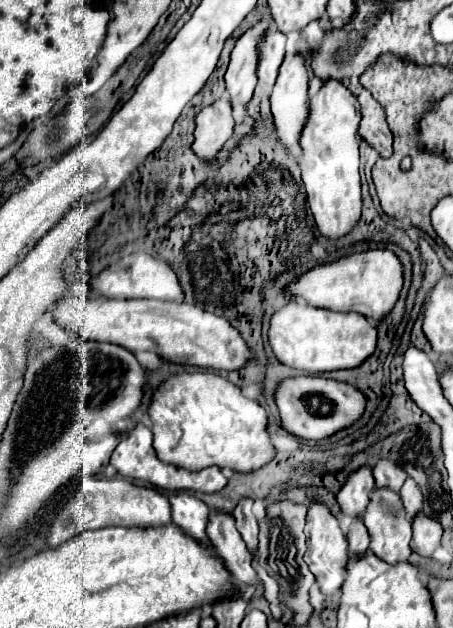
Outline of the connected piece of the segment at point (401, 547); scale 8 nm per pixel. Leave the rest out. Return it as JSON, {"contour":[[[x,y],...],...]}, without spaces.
{"contour":[[[377,488],[371,494],[369,506],[365,510],[365,526],[369,528],[371,534],[371,544],[369,548],[383,558],[389,564],[397,564],[397,562],[405,562],[411,556],[411,548],[409,548],[409,540],[411,540],[411,518],[403,508],[403,500],[401,494],[393,492],[391,488]]]}

